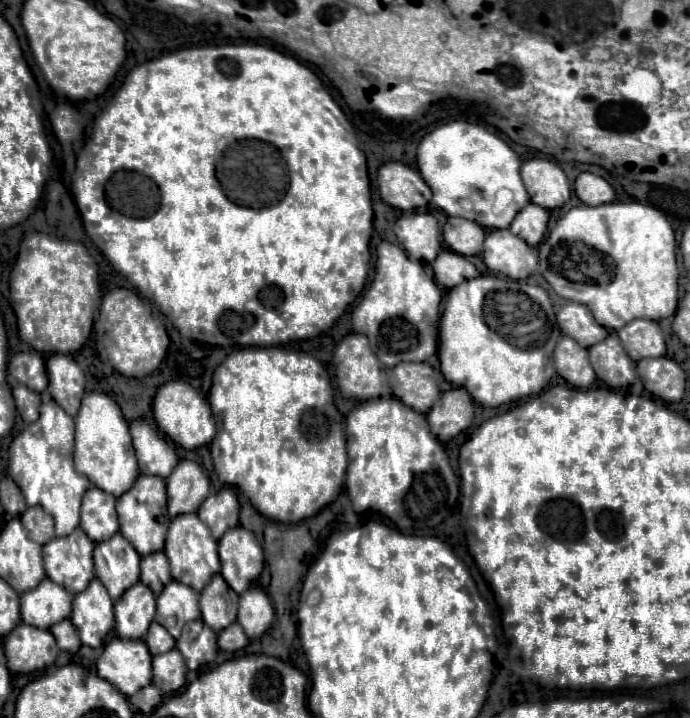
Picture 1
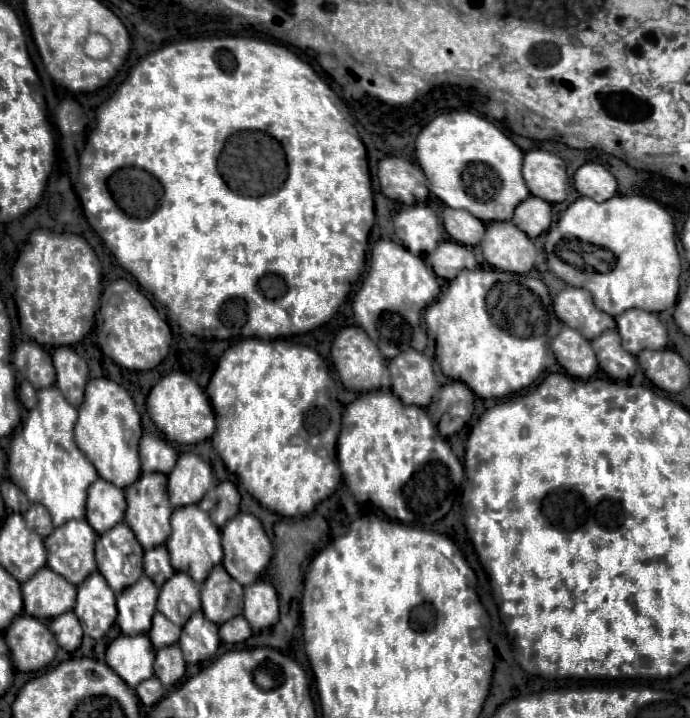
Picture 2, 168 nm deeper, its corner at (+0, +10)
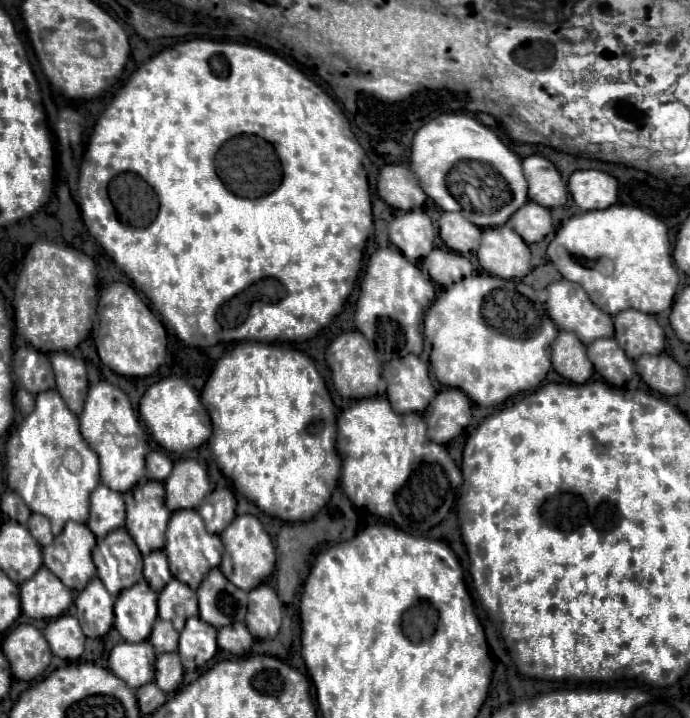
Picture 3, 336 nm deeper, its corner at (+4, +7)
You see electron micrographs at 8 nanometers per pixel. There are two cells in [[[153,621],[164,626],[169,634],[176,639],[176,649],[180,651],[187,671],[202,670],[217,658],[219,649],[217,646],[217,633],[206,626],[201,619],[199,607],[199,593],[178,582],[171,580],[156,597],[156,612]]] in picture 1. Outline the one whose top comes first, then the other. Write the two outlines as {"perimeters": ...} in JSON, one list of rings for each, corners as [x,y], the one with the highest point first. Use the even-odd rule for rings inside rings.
{"perimeters":[[[[171,580],[156,597],[156,612],[153,621],[164,626],[174,639],[179,638],[185,624],[201,619],[199,593],[178,582]]],[[[202,619],[186,623],[176,639],[176,649],[180,651],[187,671],[202,670],[217,658],[217,633]]]]}

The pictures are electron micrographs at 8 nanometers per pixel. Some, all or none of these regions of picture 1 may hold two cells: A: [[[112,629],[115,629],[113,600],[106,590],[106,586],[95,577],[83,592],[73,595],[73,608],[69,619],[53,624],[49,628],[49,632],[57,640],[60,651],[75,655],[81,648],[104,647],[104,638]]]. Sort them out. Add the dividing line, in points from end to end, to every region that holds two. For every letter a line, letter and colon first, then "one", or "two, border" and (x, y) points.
A: two, border (69, 618), (78, 632), (78, 638), (84, 647)

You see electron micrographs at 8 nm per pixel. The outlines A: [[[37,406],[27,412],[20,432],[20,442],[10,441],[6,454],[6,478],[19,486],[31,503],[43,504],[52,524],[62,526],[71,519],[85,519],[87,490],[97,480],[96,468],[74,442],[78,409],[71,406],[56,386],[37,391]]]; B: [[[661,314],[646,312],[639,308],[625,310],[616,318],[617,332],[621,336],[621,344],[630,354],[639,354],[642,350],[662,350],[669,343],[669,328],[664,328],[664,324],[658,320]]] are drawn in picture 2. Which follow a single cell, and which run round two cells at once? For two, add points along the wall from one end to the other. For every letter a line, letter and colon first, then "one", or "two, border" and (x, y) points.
A: one
B: one

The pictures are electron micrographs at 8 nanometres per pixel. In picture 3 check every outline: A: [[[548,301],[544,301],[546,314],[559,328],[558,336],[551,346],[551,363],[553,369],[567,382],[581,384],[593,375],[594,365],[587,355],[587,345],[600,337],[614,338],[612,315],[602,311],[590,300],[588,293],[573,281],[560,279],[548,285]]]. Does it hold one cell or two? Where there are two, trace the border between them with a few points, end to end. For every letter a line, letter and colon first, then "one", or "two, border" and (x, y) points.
A: two, border (559, 330), (570, 330), (586, 346)

